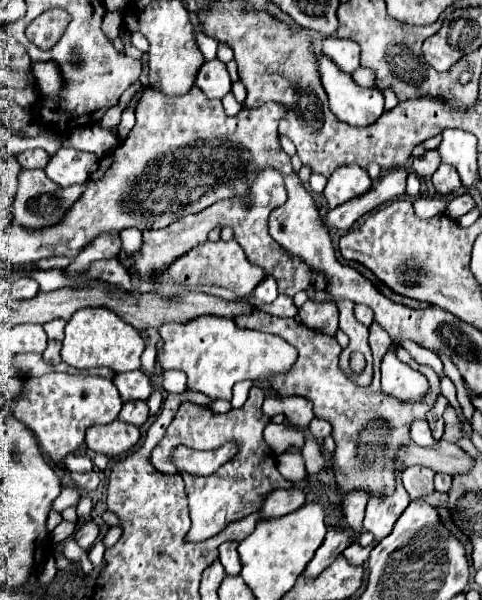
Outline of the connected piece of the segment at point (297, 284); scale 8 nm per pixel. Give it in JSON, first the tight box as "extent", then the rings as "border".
{"extent":[136,168,312,296],"border":[[[266,168],[258,174],[258,178],[254,180],[249,188],[249,194],[246,196],[236,196],[230,200],[220,200],[216,204],[212,204],[210,208],[198,212],[198,214],[190,214],[186,218],[176,220],[174,224],[160,228],[160,230],[150,230],[150,232],[142,232],[144,234],[144,246],[140,250],[140,254],[136,254],[136,270],[140,272],[142,280],[146,280],[150,276],[150,272],[158,272],[162,268],[166,268],[166,264],[170,264],[176,256],[184,254],[186,250],[206,242],[206,236],[210,230],[214,228],[222,228],[228,226],[234,230],[234,240],[242,246],[242,250],[246,252],[246,258],[266,270],[266,274],[274,276],[274,280],[278,282],[278,290],[280,294],[286,296],[294,296],[296,292],[308,288],[310,280],[312,280],[312,270],[308,264],[304,264],[300,258],[296,258],[292,252],[284,250],[270,234],[268,234],[268,214],[272,208],[280,207],[287,199],[287,192],[282,174],[274,168]]]}

